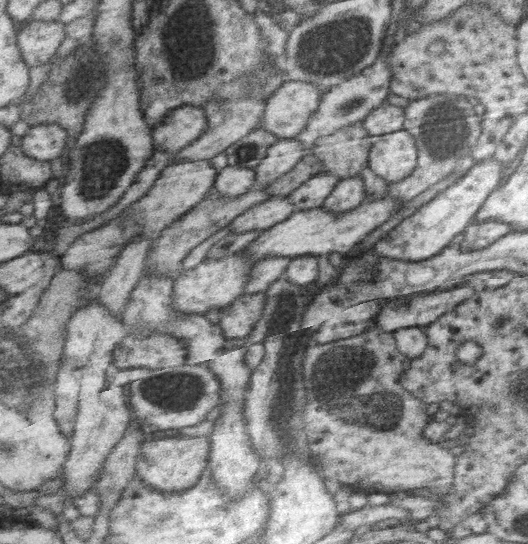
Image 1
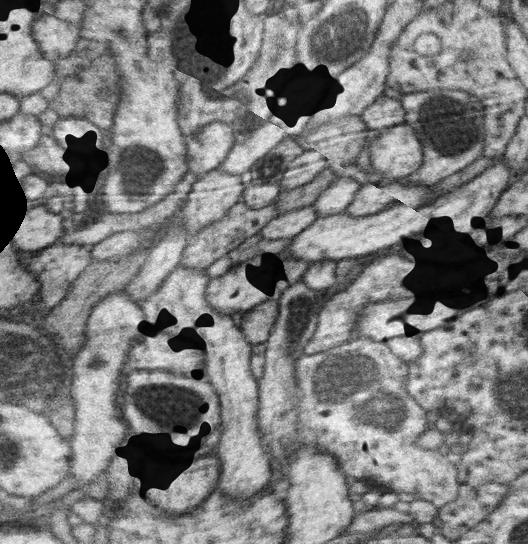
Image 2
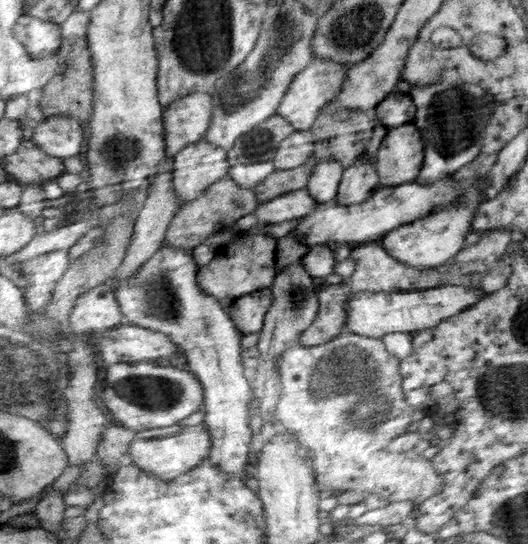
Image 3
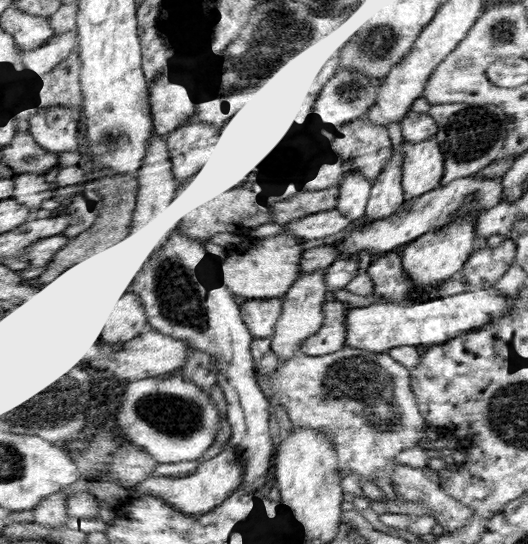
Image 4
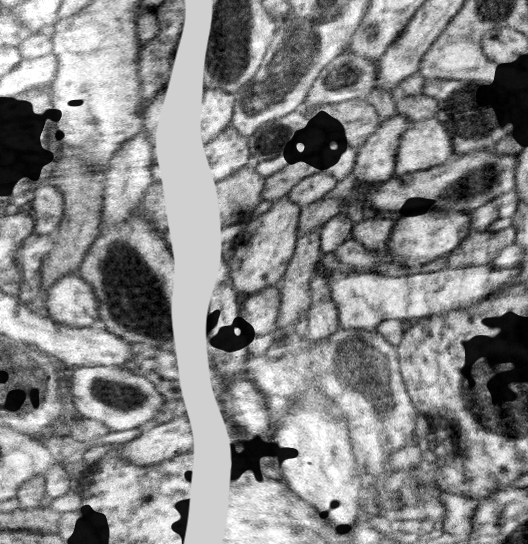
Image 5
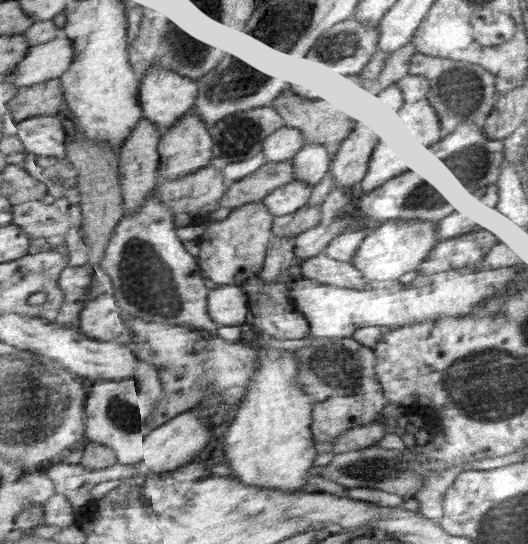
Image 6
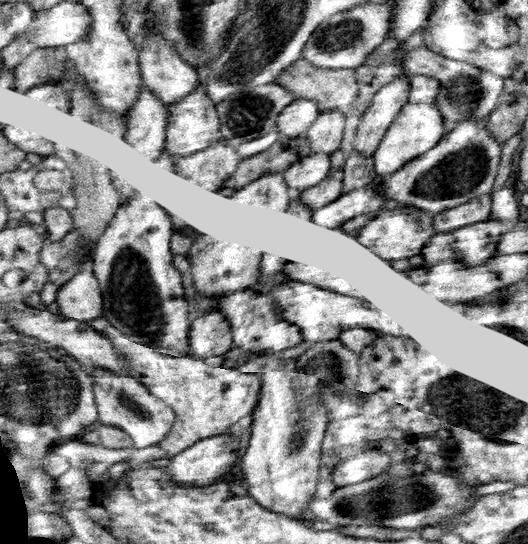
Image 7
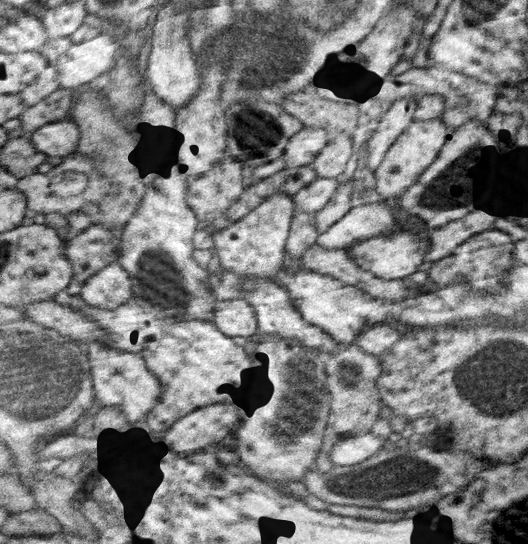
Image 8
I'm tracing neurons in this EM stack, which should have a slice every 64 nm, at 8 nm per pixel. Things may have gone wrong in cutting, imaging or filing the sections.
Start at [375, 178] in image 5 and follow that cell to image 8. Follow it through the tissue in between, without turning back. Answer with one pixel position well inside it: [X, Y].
[401, 116]

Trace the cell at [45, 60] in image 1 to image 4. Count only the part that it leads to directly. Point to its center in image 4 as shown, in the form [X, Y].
[32, 32]

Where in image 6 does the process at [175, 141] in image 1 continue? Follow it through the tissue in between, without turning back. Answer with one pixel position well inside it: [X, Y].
[167, 98]

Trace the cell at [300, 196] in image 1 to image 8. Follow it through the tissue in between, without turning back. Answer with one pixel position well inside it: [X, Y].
[334, 160]

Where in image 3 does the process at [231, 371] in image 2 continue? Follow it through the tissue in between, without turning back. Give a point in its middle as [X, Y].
[163, 295]

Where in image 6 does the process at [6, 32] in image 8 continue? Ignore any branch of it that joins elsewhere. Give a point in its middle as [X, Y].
[8, 18]

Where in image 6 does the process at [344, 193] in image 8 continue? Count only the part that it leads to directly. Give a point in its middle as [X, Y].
[292, 226]

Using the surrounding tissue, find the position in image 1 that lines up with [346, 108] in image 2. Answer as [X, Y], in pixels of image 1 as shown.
[349, 113]

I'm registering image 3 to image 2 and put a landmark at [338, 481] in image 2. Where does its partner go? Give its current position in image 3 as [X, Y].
[307, 498]

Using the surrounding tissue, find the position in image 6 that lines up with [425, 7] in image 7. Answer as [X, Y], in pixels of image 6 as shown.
[420, 8]

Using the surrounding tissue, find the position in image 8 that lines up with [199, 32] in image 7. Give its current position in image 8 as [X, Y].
[208, 33]

